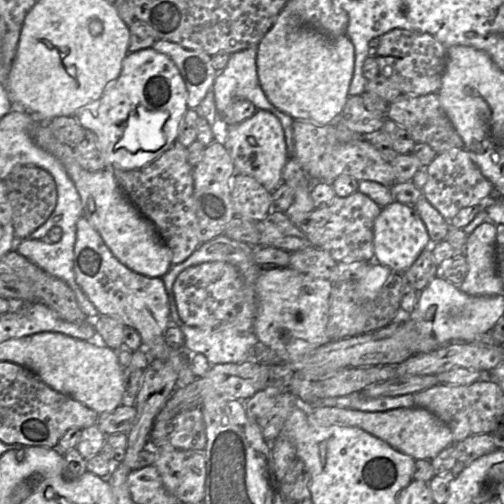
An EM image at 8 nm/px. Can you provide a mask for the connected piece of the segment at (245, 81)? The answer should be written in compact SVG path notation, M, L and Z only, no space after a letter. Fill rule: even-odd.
M254 45L247 49L235 52L230 55L229 61L226 67L219 73L217 73L212 91L214 93L215 105L218 112L218 118L220 113L222 113L234 100L246 99L253 103L258 110L267 110L272 112L280 121L281 126L285 135L285 142L288 151L288 158L294 156L294 138L293 138L293 122L294 119L287 114L278 110L272 103L268 100L265 95L257 74L257 52L258 45Z

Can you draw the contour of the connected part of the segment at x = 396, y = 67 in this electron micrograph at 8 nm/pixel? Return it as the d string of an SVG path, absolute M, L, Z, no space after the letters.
M393 29L380 38L375 55L379 75L392 81L402 94L421 96L438 93L448 61L447 47L426 32Z

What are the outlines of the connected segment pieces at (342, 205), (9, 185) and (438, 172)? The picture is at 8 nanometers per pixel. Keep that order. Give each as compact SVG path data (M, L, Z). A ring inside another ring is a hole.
M356 191L347 197L335 196L325 207L309 213L292 214L290 220L307 236L313 247L325 250L339 262L374 261L374 221L382 207L367 195Z
M19 166L4 180L7 199L12 209L14 234L18 240L29 238L52 214L57 203L57 188L52 175L37 166Z
M451 149L439 153L423 169L427 172L427 182L421 190L422 196L447 220L465 207L485 204L494 193L493 184L482 174L464 149Z

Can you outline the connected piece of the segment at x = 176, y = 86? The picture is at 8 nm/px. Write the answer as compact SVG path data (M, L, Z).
M146 48L129 52L122 62L120 75L108 82L100 100L78 109L74 117L84 129L96 135L108 168L139 169L158 159L178 142L180 124L189 109L187 99L186 84L175 63L167 55Z

